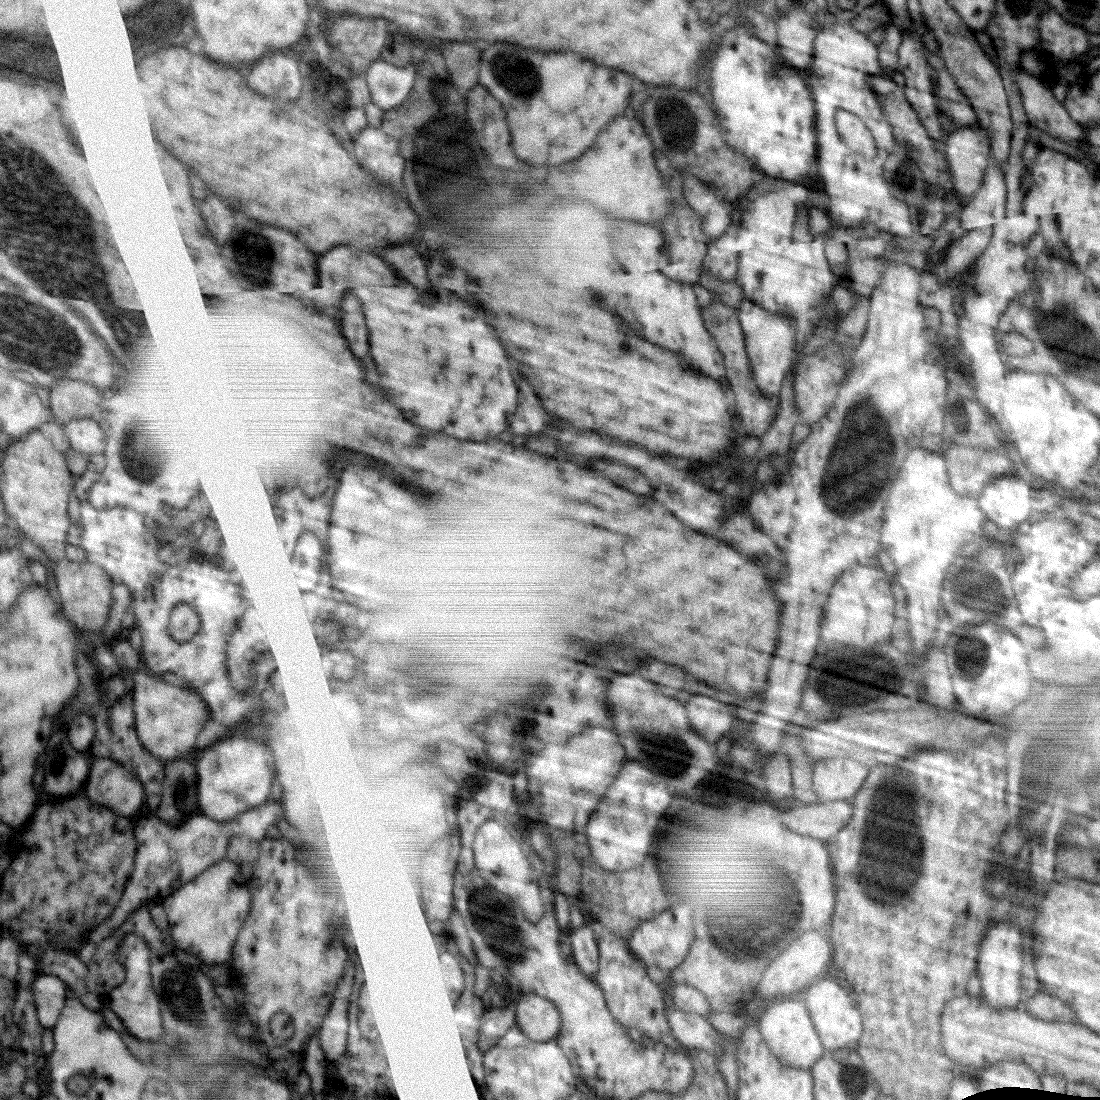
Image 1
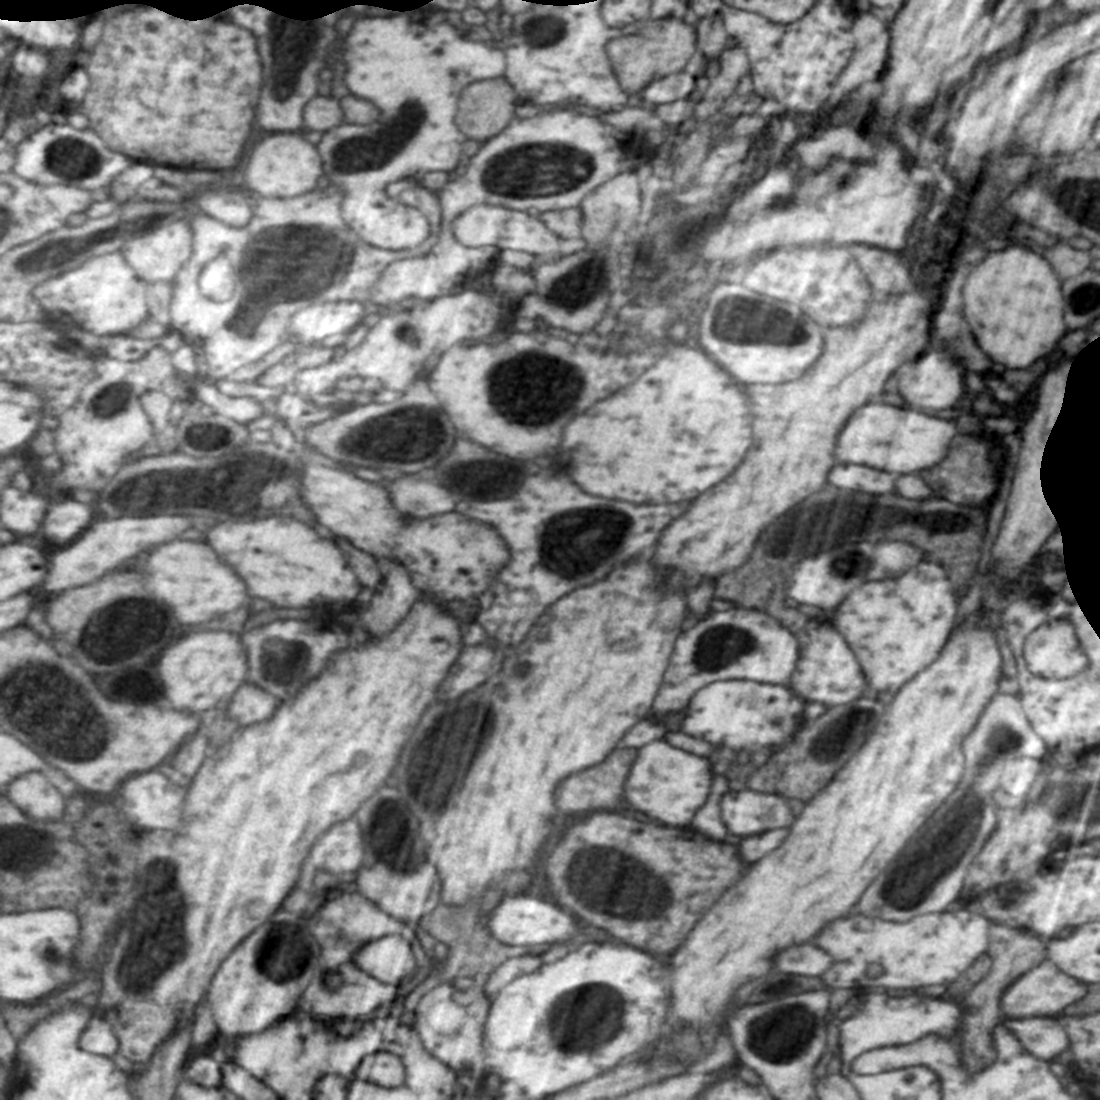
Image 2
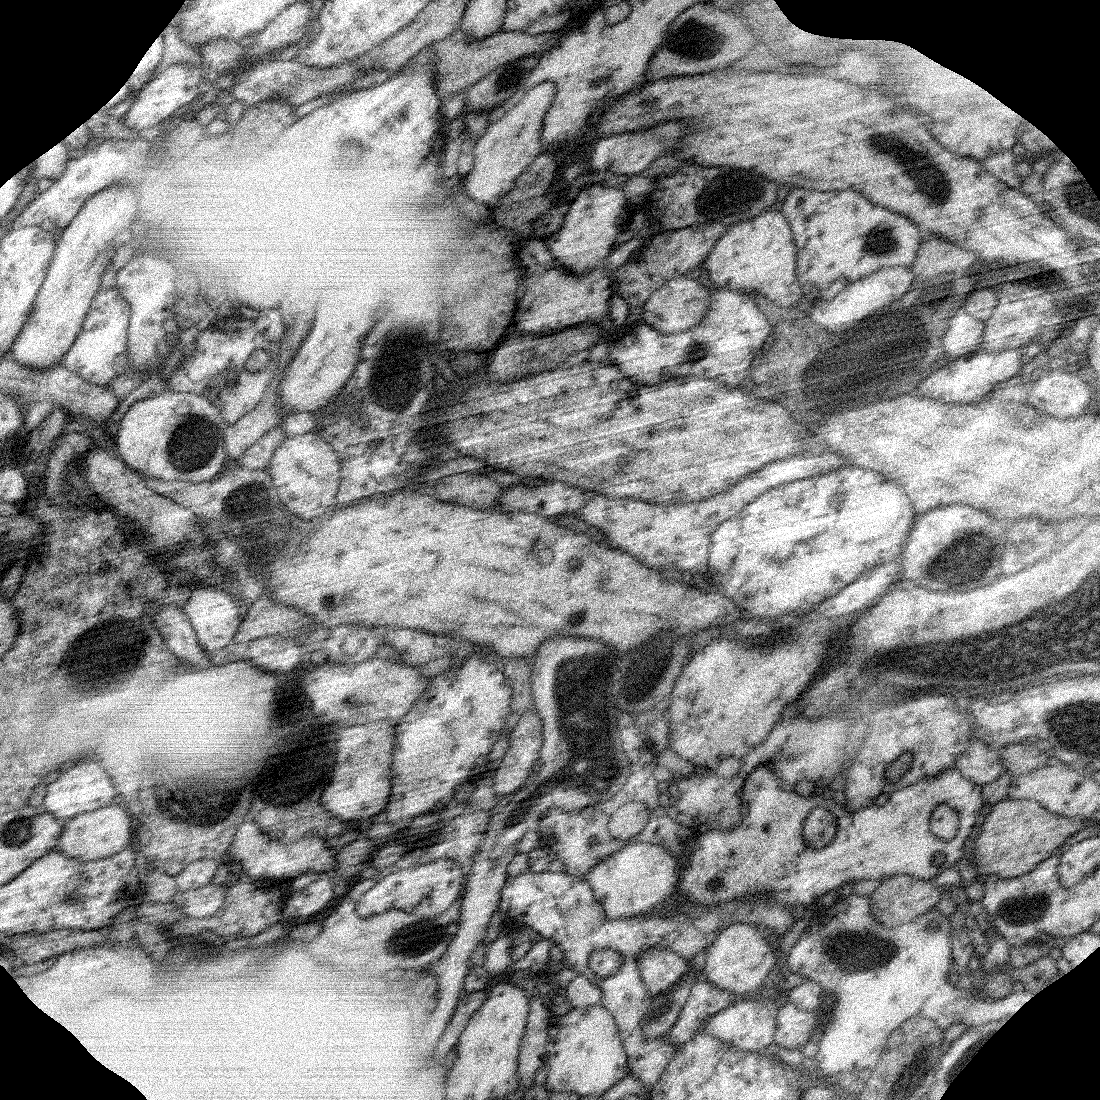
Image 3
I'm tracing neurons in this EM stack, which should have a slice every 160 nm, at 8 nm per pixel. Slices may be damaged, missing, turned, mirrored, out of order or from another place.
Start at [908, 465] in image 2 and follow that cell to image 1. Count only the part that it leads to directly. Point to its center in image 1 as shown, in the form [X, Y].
[376, 150]

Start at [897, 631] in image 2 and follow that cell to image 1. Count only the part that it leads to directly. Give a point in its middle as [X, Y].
[558, 100]

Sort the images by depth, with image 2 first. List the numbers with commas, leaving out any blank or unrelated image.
2, 3, 1

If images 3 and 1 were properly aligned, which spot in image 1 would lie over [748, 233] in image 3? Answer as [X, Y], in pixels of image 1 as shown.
[633, 145]

